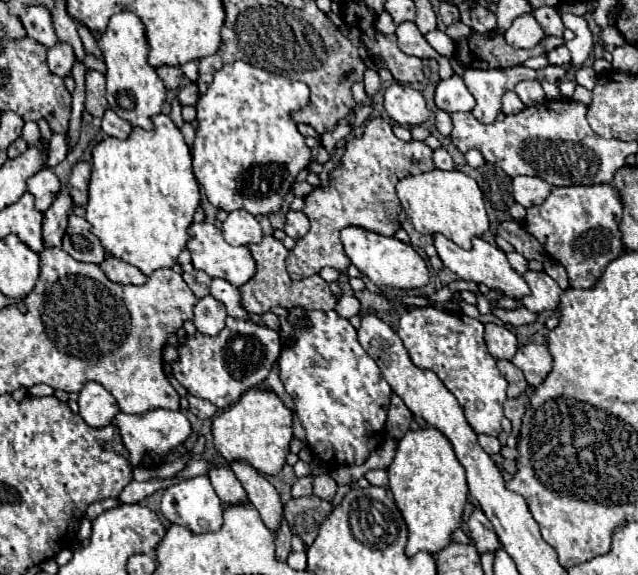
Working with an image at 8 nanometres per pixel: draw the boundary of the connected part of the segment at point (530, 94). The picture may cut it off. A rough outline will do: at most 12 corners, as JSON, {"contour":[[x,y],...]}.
{"contour":[[521,81],[515,93],[523,105],[543,103],[539,81]]}

